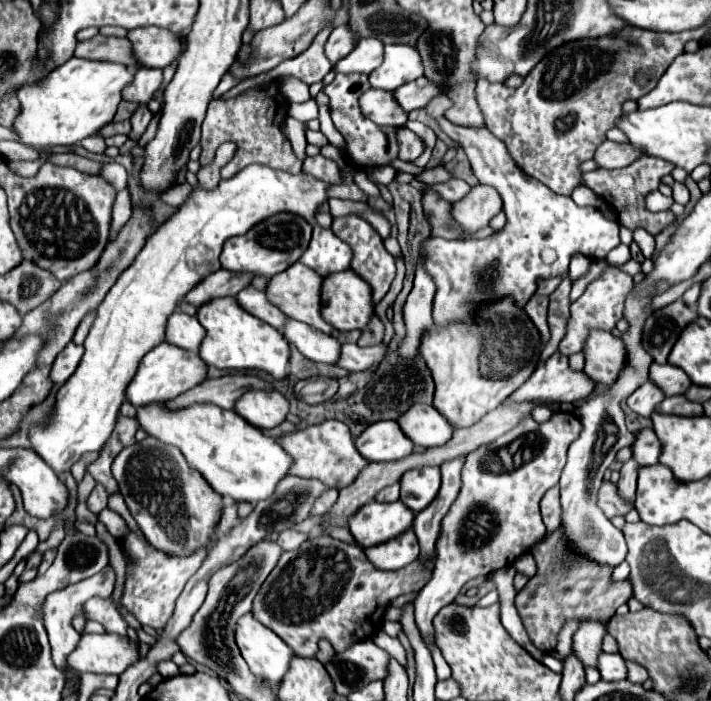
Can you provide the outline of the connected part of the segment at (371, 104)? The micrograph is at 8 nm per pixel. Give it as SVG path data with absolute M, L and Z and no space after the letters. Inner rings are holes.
M370 88L360 96L362 114L380 126L404 126L408 114L394 102L394 92Z

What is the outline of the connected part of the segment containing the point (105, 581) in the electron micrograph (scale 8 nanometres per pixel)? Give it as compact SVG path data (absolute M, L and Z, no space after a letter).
M106 566L104 570L100 570L96 576L90 576L78 584L72 584L72 586L66 586L64 590L58 590L58 592L52 592L46 602L44 602L44 622L46 622L46 630L48 630L48 636L50 636L50 646L52 646L52 658L54 658L54 664L62 670L66 664L66 656L70 656L70 652L78 646L80 642L80 634L72 628L72 618L74 616L80 616L84 614L84 604L86 600L94 598L94 596L100 596L100 598L110 598L112 596L112 590L114 590L114 582L116 582L116 574L112 570L112 566Z

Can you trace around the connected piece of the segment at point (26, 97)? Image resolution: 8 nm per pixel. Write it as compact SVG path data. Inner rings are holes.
M72 56L42 82L28 84L18 90L22 112L14 122L14 132L26 146L56 146L78 144L80 140L98 134L102 126L112 122L122 90L134 80L134 72L116 62L94 62Z

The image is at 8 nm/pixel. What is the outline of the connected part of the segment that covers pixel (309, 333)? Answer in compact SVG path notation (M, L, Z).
M288 320L282 334L308 360L324 362L324 364L336 364L338 362L338 350L342 348L342 342L336 336L324 334L324 332L320 332L312 326L306 326L302 322L296 322L296 320Z

